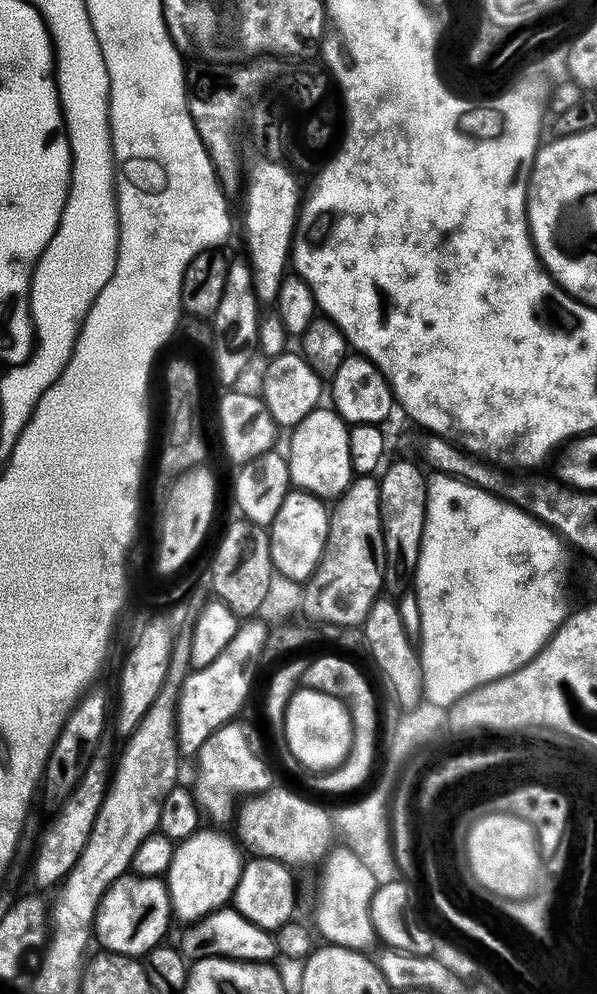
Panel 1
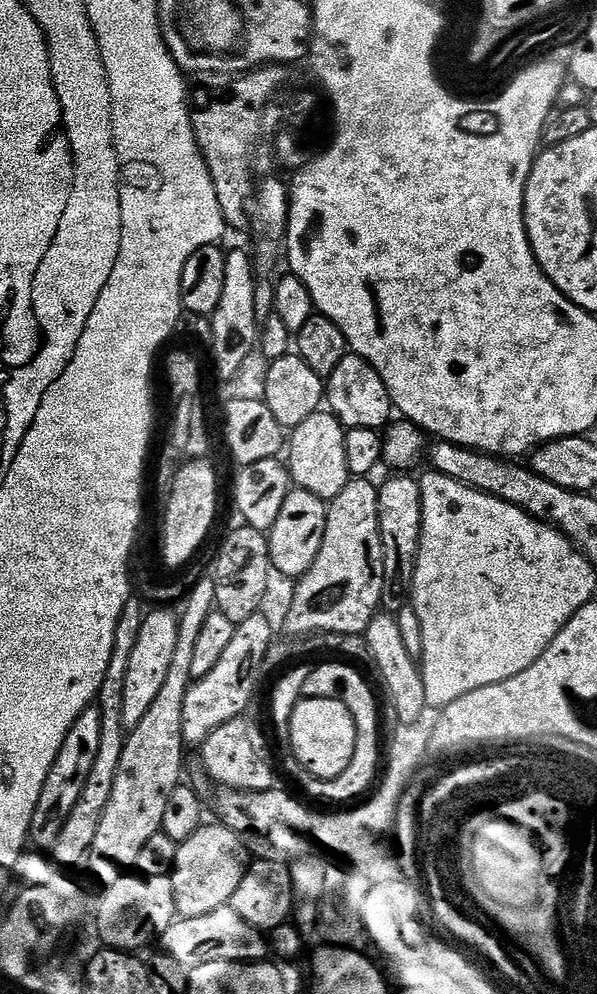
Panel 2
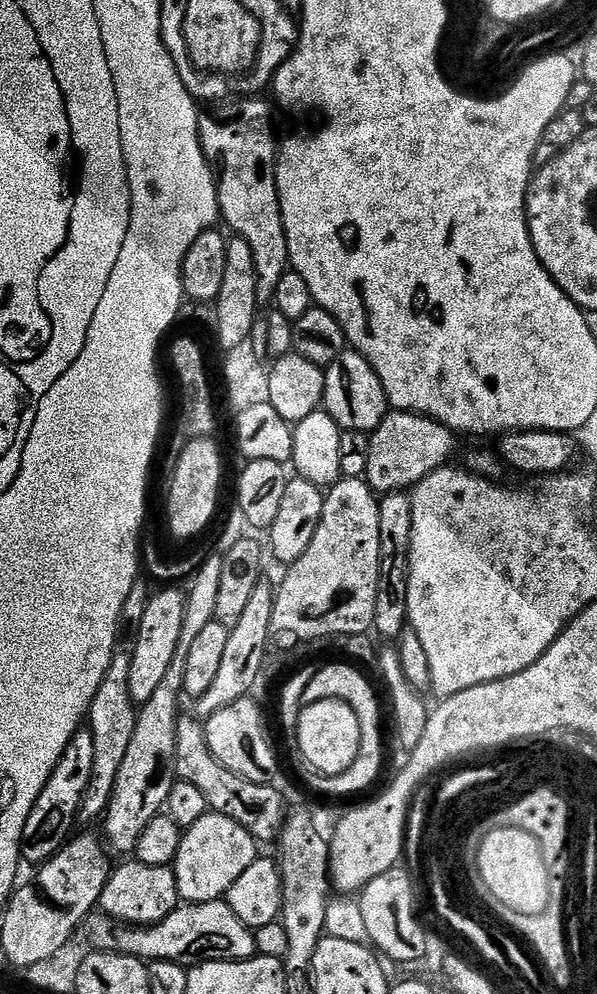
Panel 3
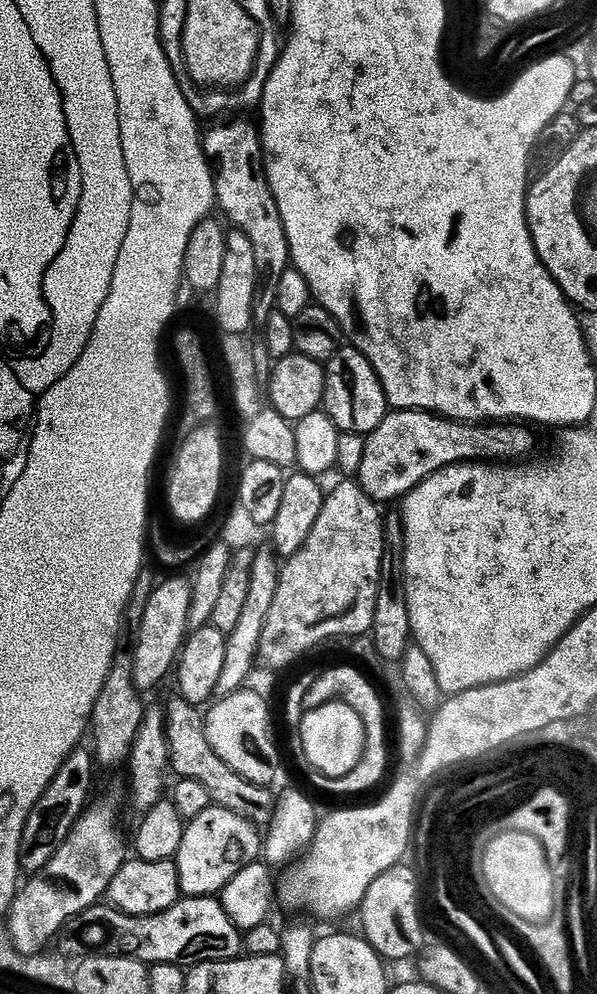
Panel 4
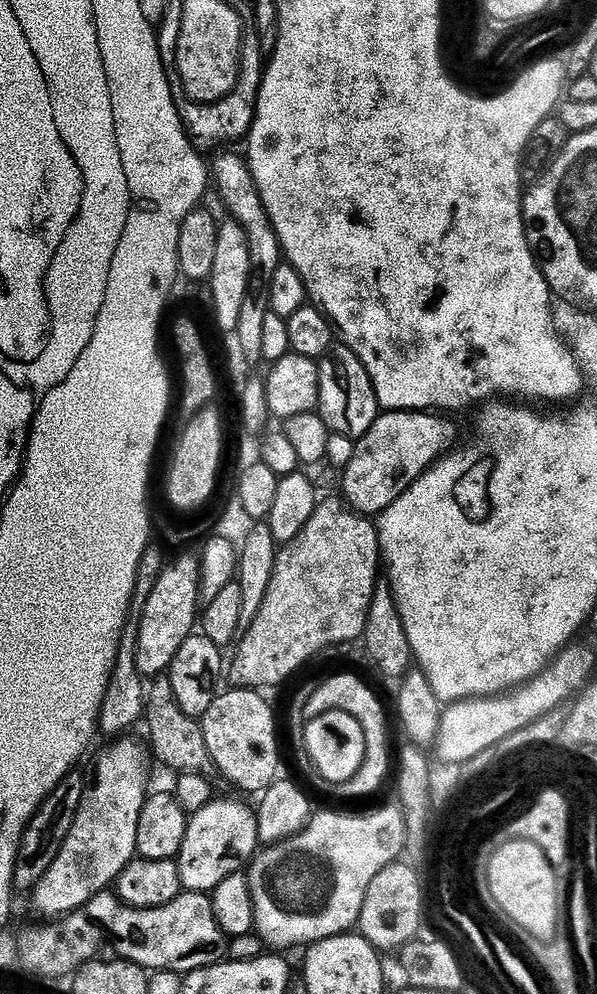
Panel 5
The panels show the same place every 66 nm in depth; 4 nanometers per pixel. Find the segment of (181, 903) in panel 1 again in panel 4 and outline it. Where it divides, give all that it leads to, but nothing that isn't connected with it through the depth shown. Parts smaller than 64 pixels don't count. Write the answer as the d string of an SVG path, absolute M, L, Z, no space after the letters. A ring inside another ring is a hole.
M207 808L198 818L187 821L182 846L176 855L176 869L180 875L180 891L185 897L211 896L224 888L248 864L255 864L262 856L262 836L257 825L225 808Z

